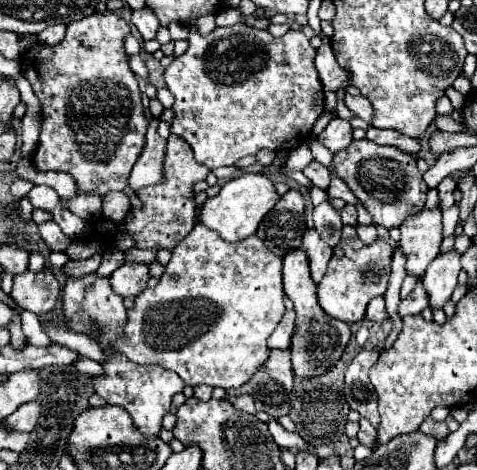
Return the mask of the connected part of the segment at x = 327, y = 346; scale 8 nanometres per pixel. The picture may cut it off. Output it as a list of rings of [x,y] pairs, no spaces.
[[[295,250],[283,258],[283,286],[285,286],[285,294],[293,300],[295,312],[297,312],[295,332],[291,338],[293,372],[299,378],[323,376],[329,368],[333,368],[341,360],[343,350],[351,338],[351,328],[349,324],[327,316],[323,308],[317,304],[317,292],[315,292],[317,286],[311,280],[309,262],[307,262],[305,252]]]

